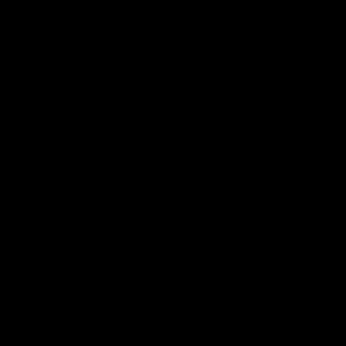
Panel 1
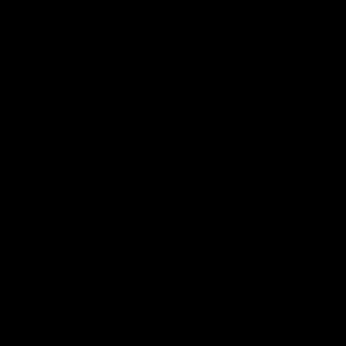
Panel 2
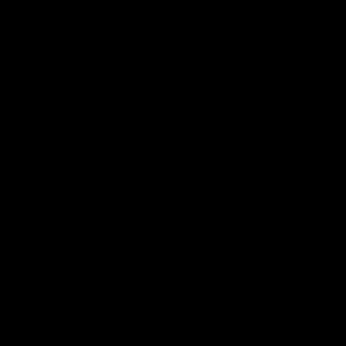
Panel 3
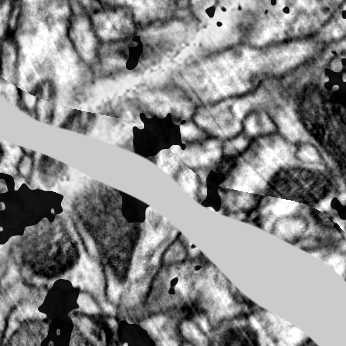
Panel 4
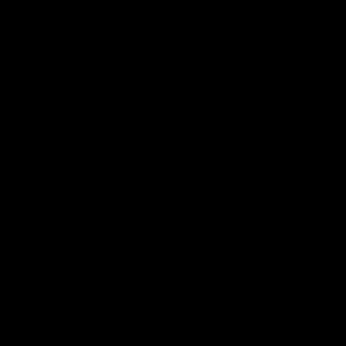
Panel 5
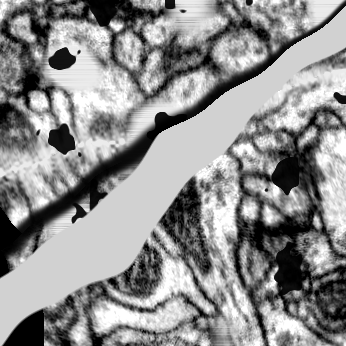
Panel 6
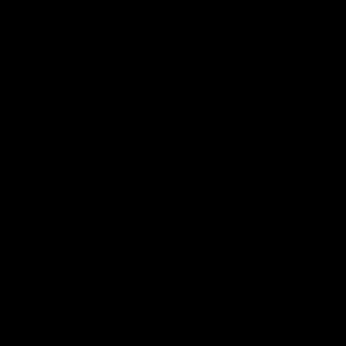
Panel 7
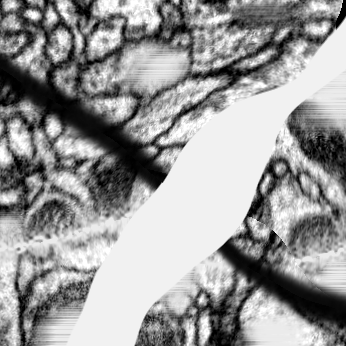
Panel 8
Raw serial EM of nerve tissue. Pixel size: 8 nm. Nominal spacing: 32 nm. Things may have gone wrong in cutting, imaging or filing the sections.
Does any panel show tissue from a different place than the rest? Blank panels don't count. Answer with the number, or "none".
none

